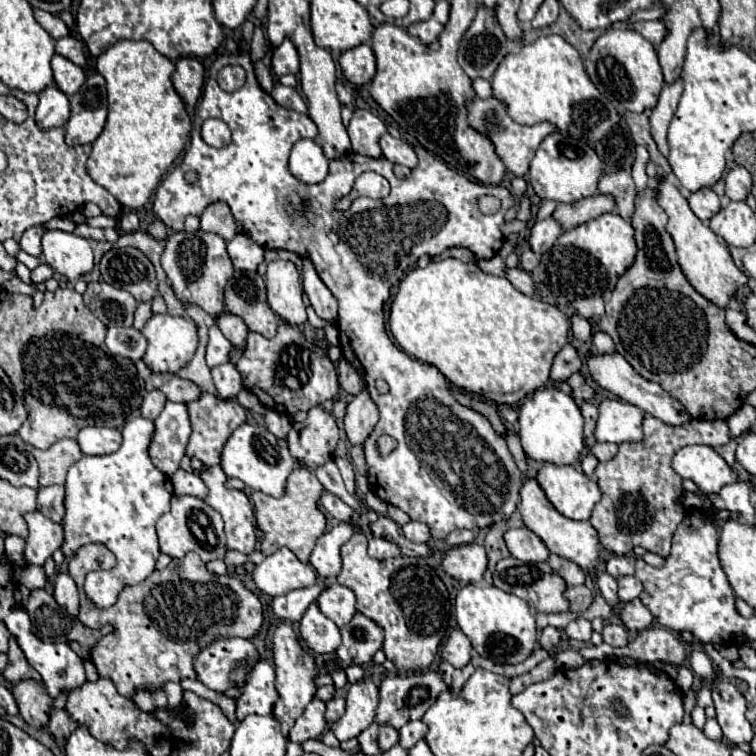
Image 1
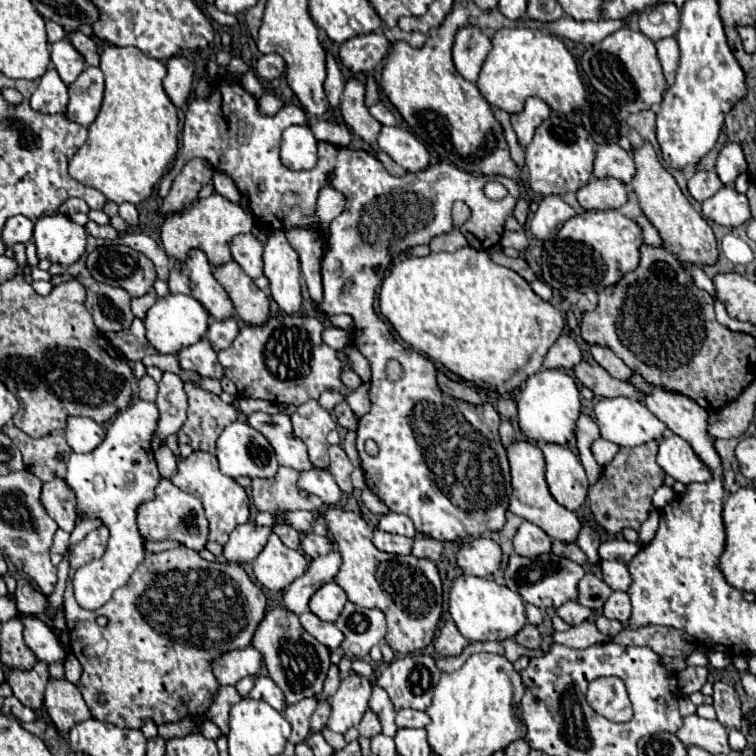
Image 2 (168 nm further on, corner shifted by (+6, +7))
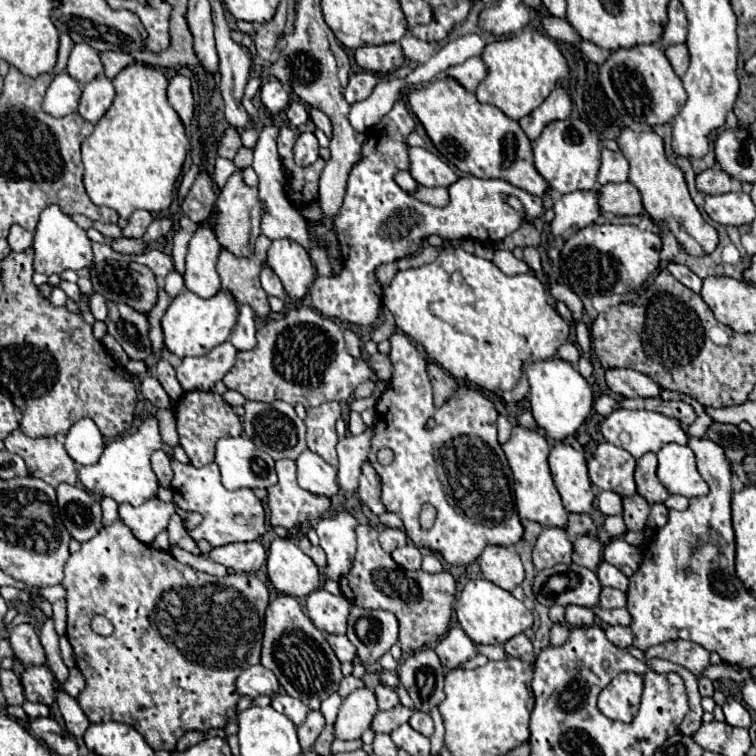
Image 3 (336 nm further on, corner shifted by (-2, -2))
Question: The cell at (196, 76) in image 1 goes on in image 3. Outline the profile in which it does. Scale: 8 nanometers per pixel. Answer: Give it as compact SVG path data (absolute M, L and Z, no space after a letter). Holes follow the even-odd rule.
M176 75L172 77L168 85L168 101L180 115L182 123L190 127L194 119L194 95L192 95L192 83L186 75Z

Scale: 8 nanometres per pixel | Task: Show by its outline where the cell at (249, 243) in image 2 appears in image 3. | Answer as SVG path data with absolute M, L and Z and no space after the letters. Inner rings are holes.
M262 267L262 271L260 271L260 283L262 283L262 287L264 287L264 291L268 295L274 295L274 297L280 297L280 299L286 297L280 279L274 275L274 271L270 267Z

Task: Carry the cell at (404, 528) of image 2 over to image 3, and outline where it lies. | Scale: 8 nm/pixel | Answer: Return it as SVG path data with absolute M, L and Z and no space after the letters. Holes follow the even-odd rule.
M382 529L380 531L380 545L382 545L382 549L384 551L388 551L388 553L392 553L392 549L396 549L396 547L402 547L402 545L406 545L410 539L408 539L408 535L406 535L406 531L404 529Z

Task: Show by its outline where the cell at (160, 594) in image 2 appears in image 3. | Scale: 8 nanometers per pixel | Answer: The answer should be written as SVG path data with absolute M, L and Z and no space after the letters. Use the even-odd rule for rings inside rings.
M116 521L108 527L102 527L100 533L96 537L92 537L90 541L82 543L82 549L78 553L72 553L70 559L66 561L64 567L64 581L62 585L66 587L66 599L68 599L68 629L66 629L66 637L74 649L76 655L76 665L82 671L82 675L86 677L86 689L80 693L78 701L80 707L84 709L84 713L88 715L88 719L92 723L124 723L134 727L144 741L154 749L166 749L172 751L176 747L176 741L186 733L186 731L208 731L208 729L222 729L230 719L236 719L236 703L240 699L240 695L236 693L234 681L236 677L248 669L250 665L260 663L260 647L262 647L262 625L264 625L264 617L266 617L266 607L268 607L268 589L266 585L252 573L230 573L226 577L216 577L216 575L208 575L208 573L200 573L188 565L178 563L168 551L156 551L150 545L140 543L132 531L122 523ZM94 615L104 615L112 621L114 625L114 633L108 637L100 637L92 631L90 621L94 619Z

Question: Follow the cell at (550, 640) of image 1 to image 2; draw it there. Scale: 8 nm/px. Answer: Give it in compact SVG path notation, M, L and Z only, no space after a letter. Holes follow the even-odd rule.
M526 624L526 626L514 636L514 640L516 640L518 646L524 646L524 648L538 648L538 646L540 646L540 640L542 640L542 634L538 632L536 626Z

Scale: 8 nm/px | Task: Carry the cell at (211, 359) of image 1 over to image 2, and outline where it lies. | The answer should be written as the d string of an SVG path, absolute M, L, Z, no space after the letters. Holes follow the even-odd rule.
M230 316L230 318L224 318L224 320L210 320L206 336L212 342L214 350L228 348L228 344L232 344L232 340L238 336L236 316Z

